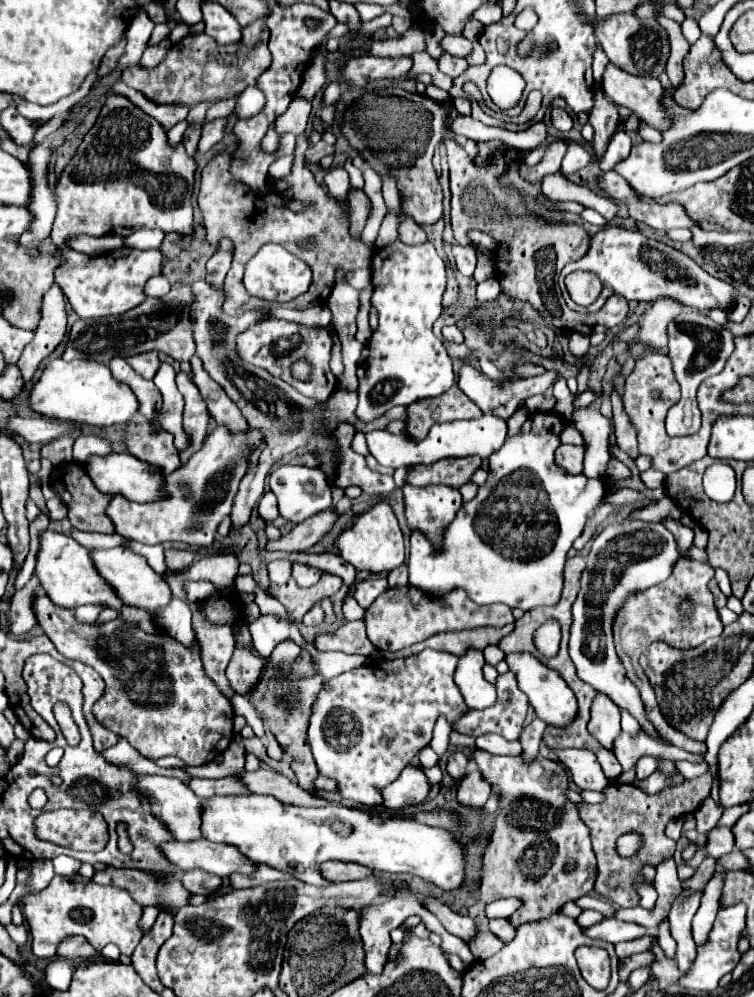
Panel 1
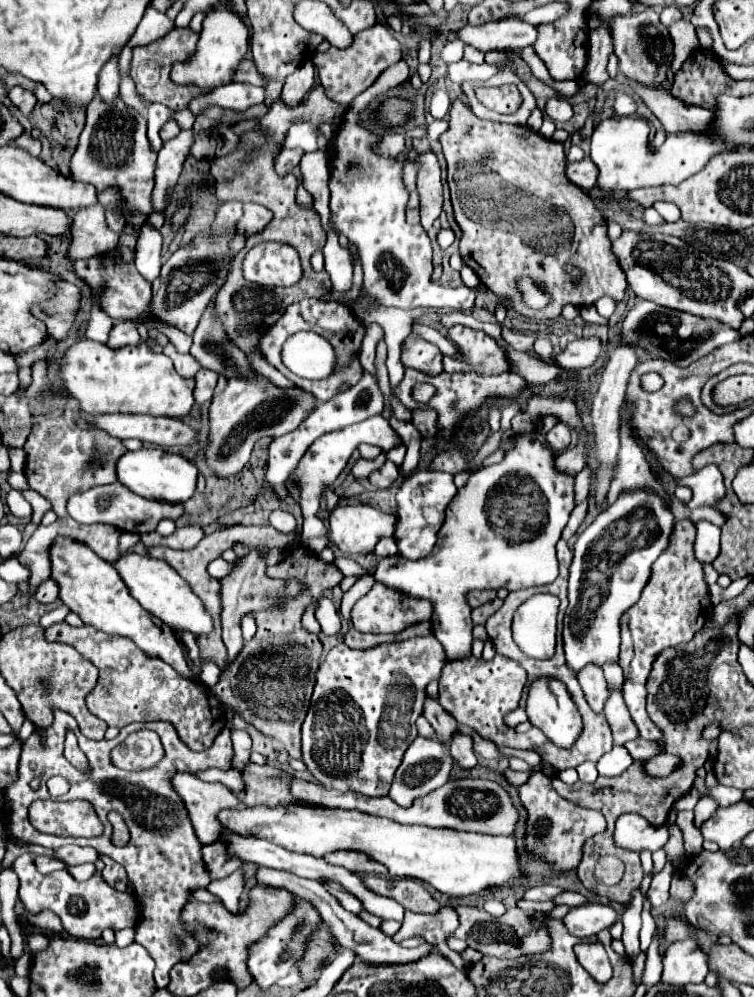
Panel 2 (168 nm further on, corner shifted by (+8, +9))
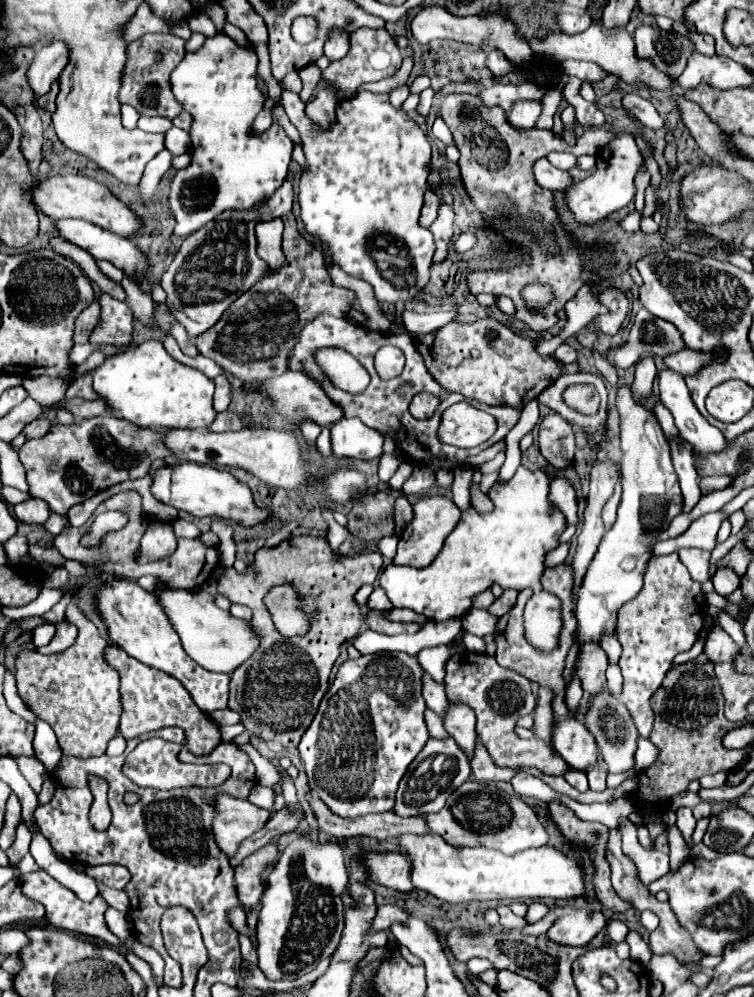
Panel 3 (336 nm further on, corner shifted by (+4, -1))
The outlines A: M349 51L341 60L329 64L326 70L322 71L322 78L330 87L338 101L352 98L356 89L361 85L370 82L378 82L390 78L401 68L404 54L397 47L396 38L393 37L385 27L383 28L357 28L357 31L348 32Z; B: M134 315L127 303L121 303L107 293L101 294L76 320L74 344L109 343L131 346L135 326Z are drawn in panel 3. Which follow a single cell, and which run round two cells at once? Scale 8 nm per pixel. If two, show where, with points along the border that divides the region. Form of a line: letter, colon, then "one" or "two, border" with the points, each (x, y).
A: one
B: two, border (98, 301), (100, 308), (99, 323), (89, 337), (90, 342)

